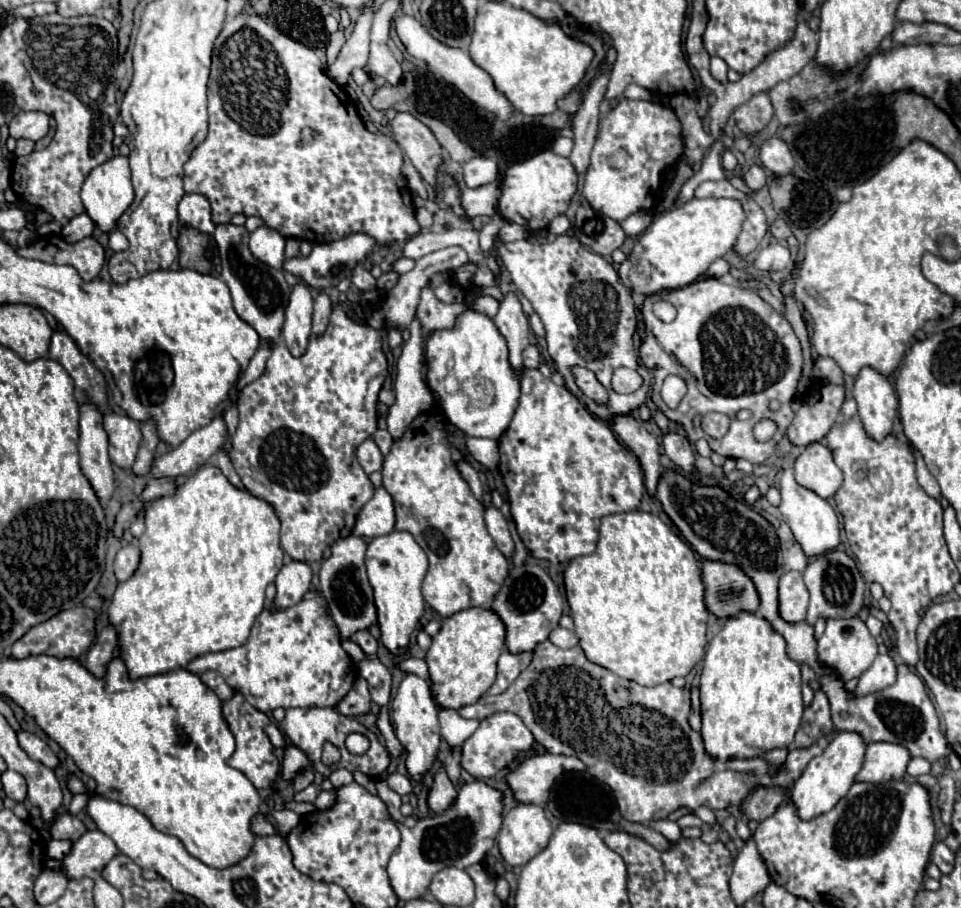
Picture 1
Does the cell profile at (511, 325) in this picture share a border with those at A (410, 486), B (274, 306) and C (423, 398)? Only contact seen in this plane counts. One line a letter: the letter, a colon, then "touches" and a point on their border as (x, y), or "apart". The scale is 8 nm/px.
A: apart
B: apart
C: apart

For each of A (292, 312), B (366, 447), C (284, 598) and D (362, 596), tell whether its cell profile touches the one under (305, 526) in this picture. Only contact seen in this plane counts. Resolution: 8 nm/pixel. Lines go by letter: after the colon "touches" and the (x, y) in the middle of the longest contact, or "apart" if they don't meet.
A: touches (294, 355)
B: touches (356, 457)
C: touches (301, 561)
D: touches (339, 538)

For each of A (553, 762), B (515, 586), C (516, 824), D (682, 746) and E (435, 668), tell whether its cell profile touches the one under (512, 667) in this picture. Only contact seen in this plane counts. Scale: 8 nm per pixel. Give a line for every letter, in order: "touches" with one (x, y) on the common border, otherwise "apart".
A: apart
B: touches (517, 653)
C: apart
D: touches (515, 678)
E: touches (496, 670)

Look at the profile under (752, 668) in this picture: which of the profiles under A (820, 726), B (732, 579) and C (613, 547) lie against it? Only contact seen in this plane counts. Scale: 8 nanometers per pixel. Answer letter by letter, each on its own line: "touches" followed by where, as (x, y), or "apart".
A: touches (799, 727)
B: touches (737, 615)
C: touches (705, 650)

